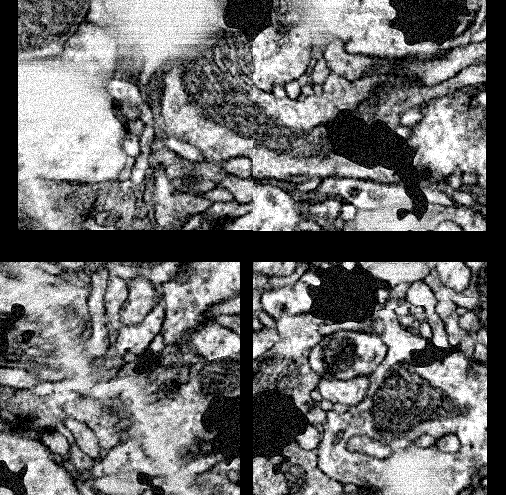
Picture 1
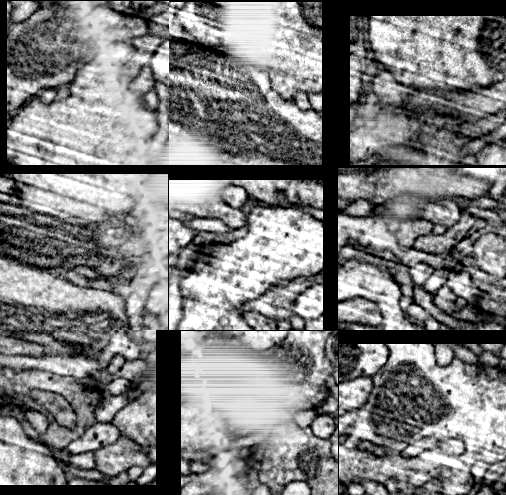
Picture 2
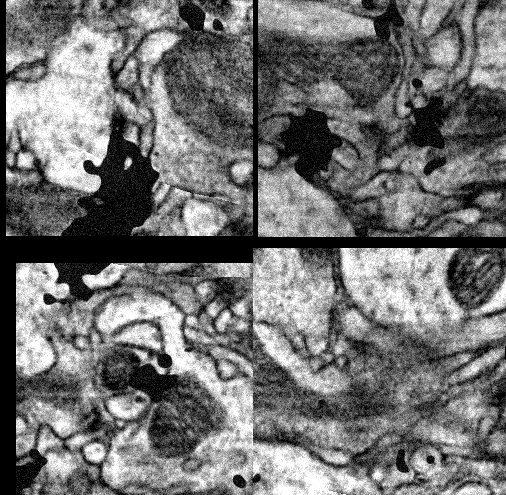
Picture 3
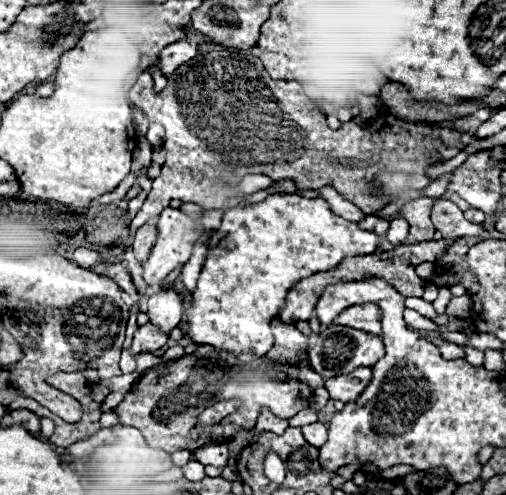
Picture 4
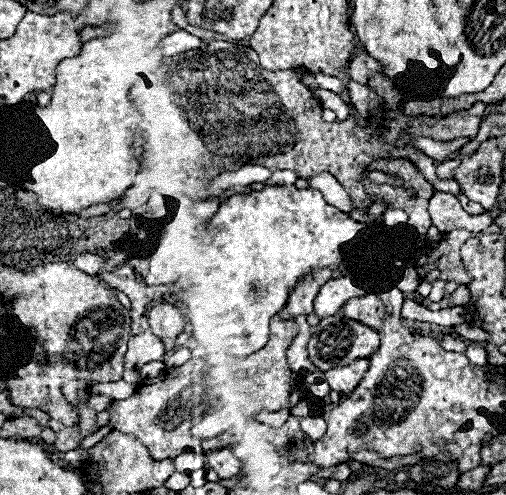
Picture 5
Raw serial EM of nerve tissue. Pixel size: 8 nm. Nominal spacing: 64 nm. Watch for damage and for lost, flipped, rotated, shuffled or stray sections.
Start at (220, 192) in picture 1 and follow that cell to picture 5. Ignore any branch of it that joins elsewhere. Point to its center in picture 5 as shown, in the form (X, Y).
(260, 245)

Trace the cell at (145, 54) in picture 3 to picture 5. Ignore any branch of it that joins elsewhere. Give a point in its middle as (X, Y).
(179, 41)

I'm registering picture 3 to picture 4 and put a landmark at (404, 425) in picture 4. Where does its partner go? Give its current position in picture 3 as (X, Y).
(184, 444)

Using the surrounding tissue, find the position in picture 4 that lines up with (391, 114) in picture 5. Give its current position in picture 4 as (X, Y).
(393, 121)

